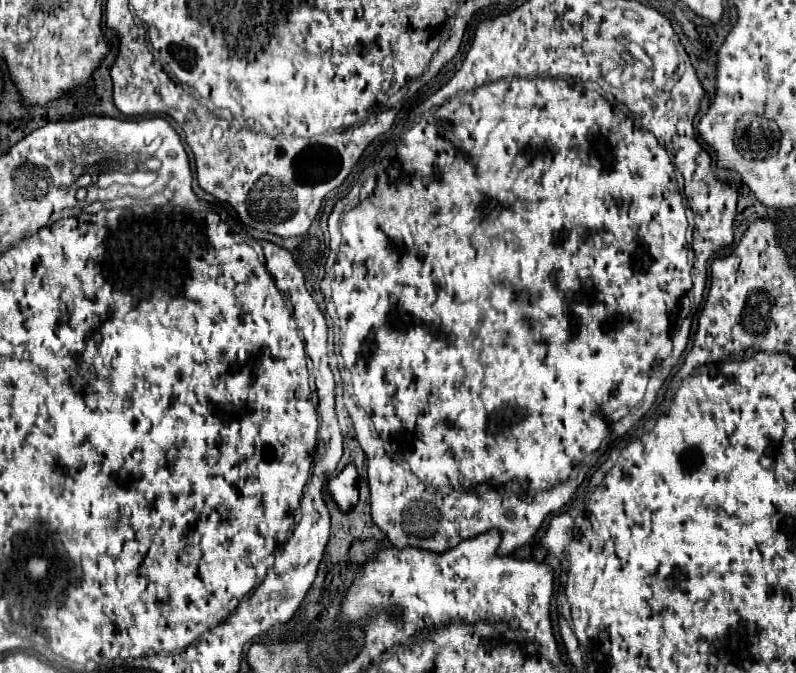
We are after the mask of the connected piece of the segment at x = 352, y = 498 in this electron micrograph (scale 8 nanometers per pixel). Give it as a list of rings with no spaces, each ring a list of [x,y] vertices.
[[[347,464],[337,476],[331,476],[329,482],[329,492],[333,494],[335,502],[339,504],[341,512],[349,512],[357,504],[357,468],[355,464]]]

